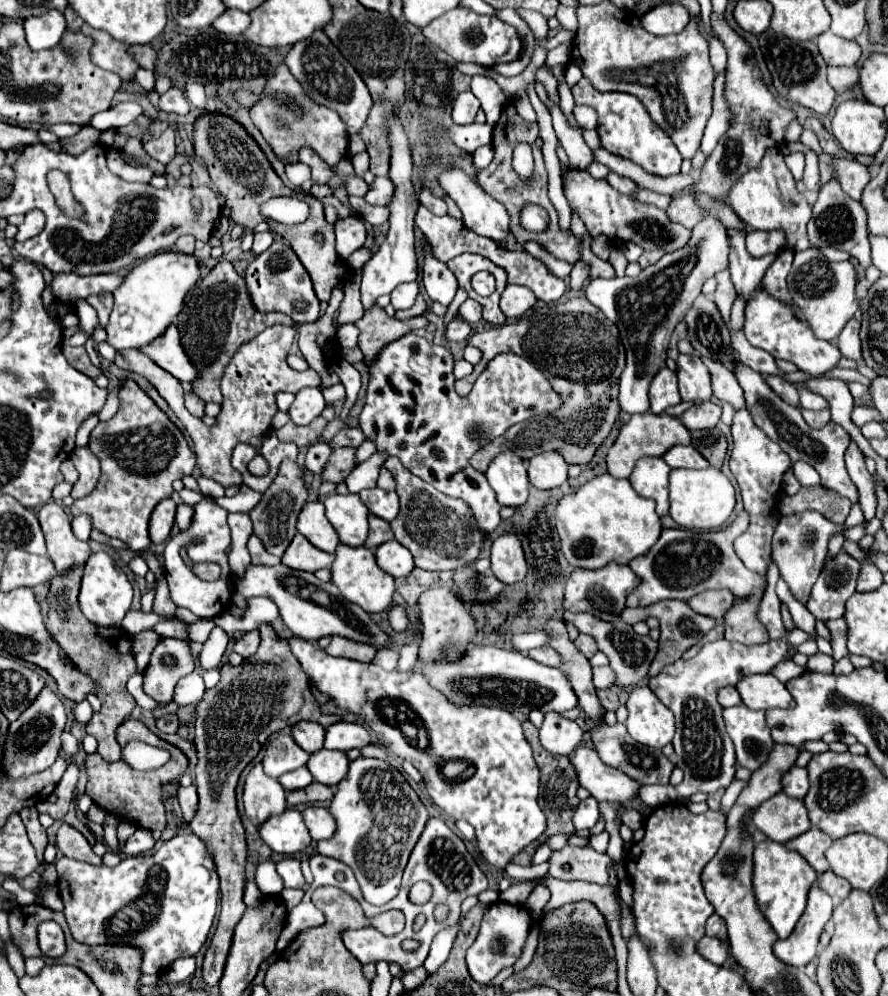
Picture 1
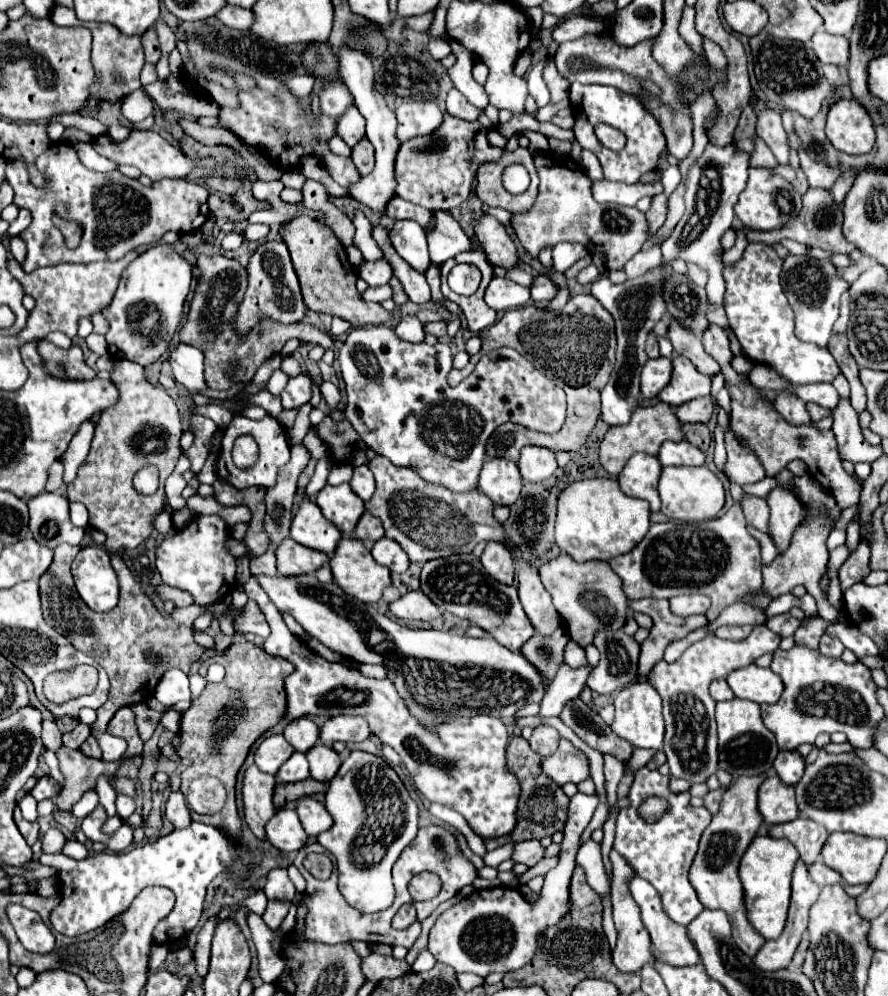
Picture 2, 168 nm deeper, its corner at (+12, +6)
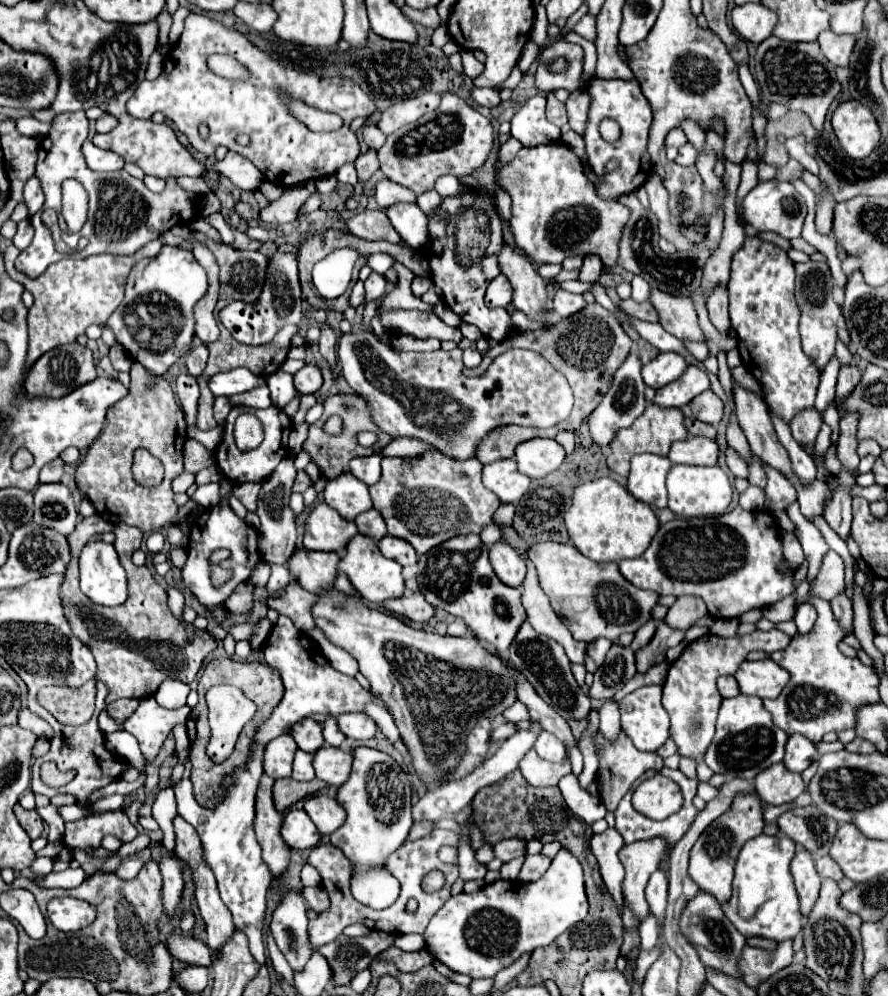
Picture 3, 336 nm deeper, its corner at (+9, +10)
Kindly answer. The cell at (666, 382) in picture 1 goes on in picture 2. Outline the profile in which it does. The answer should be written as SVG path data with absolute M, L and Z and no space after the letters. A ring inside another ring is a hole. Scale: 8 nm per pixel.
M657 357L649 359L641 373L641 395L645 399L657 397L659 391L669 383L671 377L671 359Z

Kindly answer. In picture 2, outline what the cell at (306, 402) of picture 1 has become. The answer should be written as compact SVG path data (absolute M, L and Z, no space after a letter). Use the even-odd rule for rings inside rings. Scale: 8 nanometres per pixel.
M303 373L301 377L289 379L287 387L281 393L283 409L299 409L311 399L311 379Z

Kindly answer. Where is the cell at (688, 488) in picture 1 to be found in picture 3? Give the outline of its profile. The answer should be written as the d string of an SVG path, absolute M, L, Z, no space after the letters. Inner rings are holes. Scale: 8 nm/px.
M674 465L668 473L666 485L668 485L668 509L684 517L722 515L732 501L732 487L730 487L728 475L720 467Z

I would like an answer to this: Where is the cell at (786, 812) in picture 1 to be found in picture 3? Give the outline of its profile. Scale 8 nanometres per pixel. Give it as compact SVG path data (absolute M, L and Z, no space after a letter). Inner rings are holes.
M784 763L770 765L762 773L758 773L758 777L754 779L754 787L758 797L770 805L794 801L806 789L800 773L788 771Z

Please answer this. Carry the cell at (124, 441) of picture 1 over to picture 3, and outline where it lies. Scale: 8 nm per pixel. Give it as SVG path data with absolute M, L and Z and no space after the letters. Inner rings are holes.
M136 361L132 363L130 369L130 391L126 397L122 397L120 401L116 401L106 415L106 427L102 429L102 433L98 435L98 439L94 441L94 445L88 449L86 459L76 467L76 485L78 489L88 495L88 499L94 503L96 511L100 517L104 517L110 523L126 523L126 525L134 525L138 529L142 529L144 533L152 533L158 531L170 523L174 523L176 515L178 515L178 507L174 503L174 493L172 493L172 479L176 475L180 475L184 471L182 465L182 445L186 441L186 423L184 423L184 413L170 389L170 385L166 383L166 379L162 377L150 377L150 373L146 373L146 369L142 369L142 365L138 365ZM180 423L180 435L178 435L178 449L176 449L176 427ZM136 447L144 447L148 449L156 459L162 461L164 465L164 479L158 487L142 487L134 481L132 477L132 453Z

